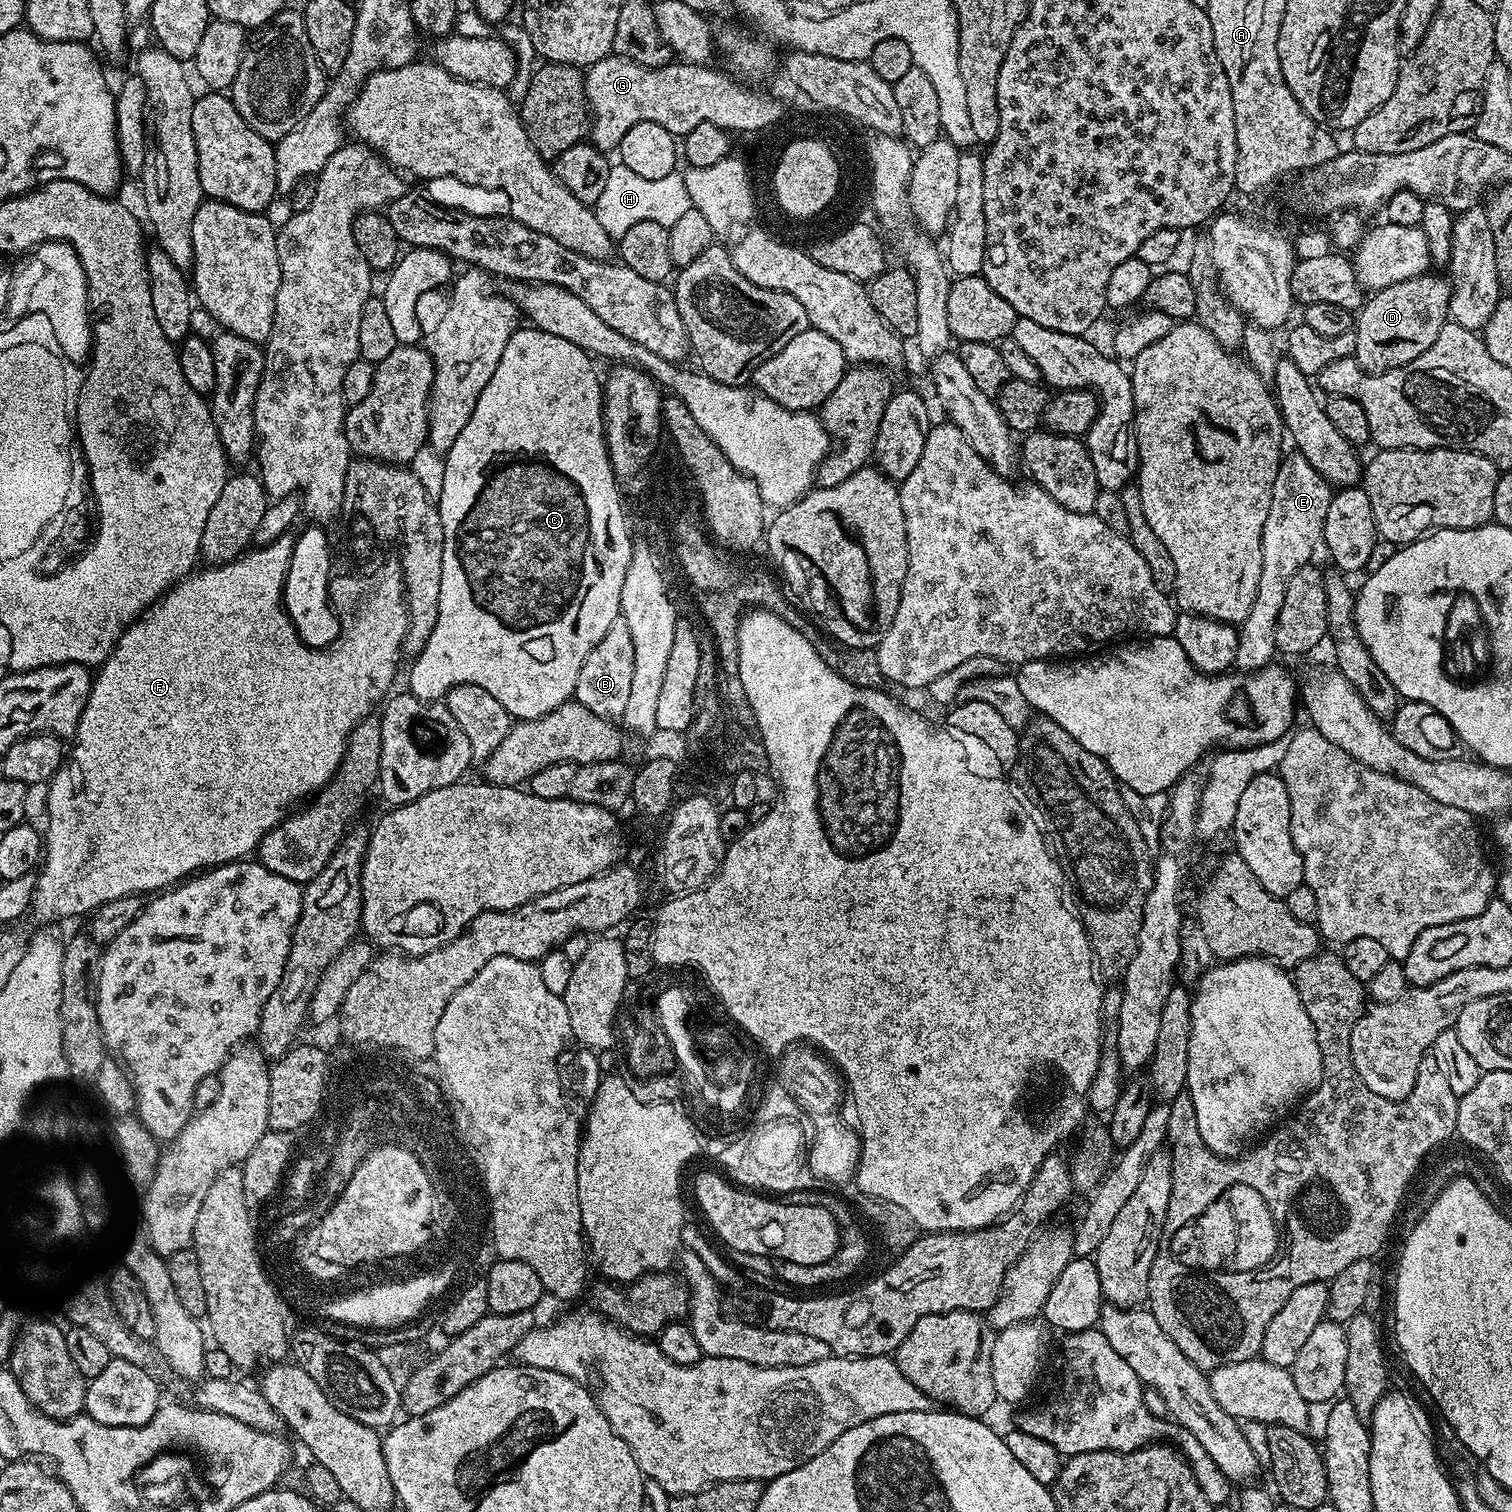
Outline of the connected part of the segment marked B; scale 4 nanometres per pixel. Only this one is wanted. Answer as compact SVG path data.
M623 618L615 620L606 630L602 642L586 654L586 662L582 662L582 670L578 670L575 703L586 706L599 716L609 718L623 717L626 702L630 698L630 681L634 675L634 641L630 638L630 626L626 626Z

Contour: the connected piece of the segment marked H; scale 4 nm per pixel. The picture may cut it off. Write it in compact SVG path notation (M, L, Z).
M618 162L612 165L610 177L606 180L605 189L602 190L594 211L602 228L614 240L618 240L637 222L658 222L659 225L669 228L690 208L692 199L689 190L686 189L683 173L675 171L665 178L648 179L635 174L629 167Z

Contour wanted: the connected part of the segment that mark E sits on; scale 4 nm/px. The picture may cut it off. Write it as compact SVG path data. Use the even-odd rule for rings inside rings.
M1293 451L1292 456L1285 455L1278 466L1278 474L1274 478L1274 490L1270 498L1270 511L1266 513L1266 526L1262 526L1262 578L1258 578L1258 594L1254 594L1254 606L1250 606L1250 614L1246 614L1243 624L1239 625L1240 645L1236 655L1235 667L1241 673L1256 672L1260 668L1273 663L1277 655L1276 647L1276 623L1278 622L1278 610L1282 610L1282 598L1286 594L1286 586L1298 570L1302 570L1313 563L1312 555L1316 547L1321 547L1324 539L1324 527L1326 526L1326 510L1330 510L1330 502L1334 495L1333 485L1302 458L1302 454Z

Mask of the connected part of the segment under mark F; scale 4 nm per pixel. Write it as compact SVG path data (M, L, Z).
M285 534L269 545L245 551L235 560L204 566L195 574L185 576L148 607L147 612L141 612L129 624L120 635L116 647L99 665L88 701L82 710L82 718L76 727L76 745L70 748L60 769L46 784L48 825L42 828L42 863L36 872L36 889L32 896L32 908L42 919L87 917L106 902L114 902L114 898L144 892L156 894L201 870L251 857L259 849L264 835L283 822L293 805L315 796L321 788L331 784L339 773L344 751L348 749L348 735L356 729L358 721L373 715L372 707L389 695L388 687L396 676L396 663L402 657L404 639L408 633L404 576L396 576L396 580L376 580L376 592L368 596L368 604L364 604L364 612L360 612L360 624L356 624L356 628L352 628L352 636L344 640L344 652L332 652L332 656L328 656L327 648L311 648L300 640L284 608L284 579L296 539L295 535Z

